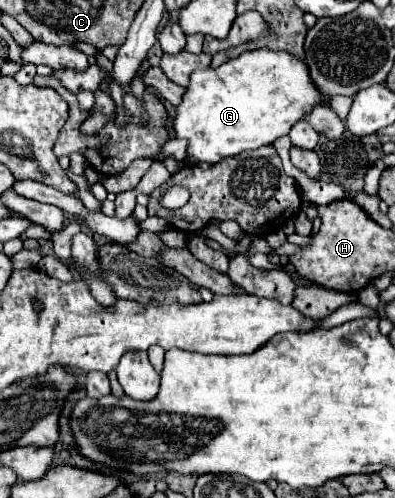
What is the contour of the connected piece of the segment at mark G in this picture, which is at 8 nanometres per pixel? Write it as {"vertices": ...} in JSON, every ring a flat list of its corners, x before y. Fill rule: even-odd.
{"vertices":[[256,49,256,51,246,51,238,59,230,59,216,69,208,67,204,71,194,71,190,75,190,85,186,89,186,95,182,103,176,107,174,133,176,137,190,141,188,157,212,165,224,157,234,157,242,151,274,143,276,139,288,135,292,125,296,125,300,119,312,113,314,107,328,105,328,103,330,99,318,93,318,87,310,77,308,65,302,59,294,57,292,53]]}

